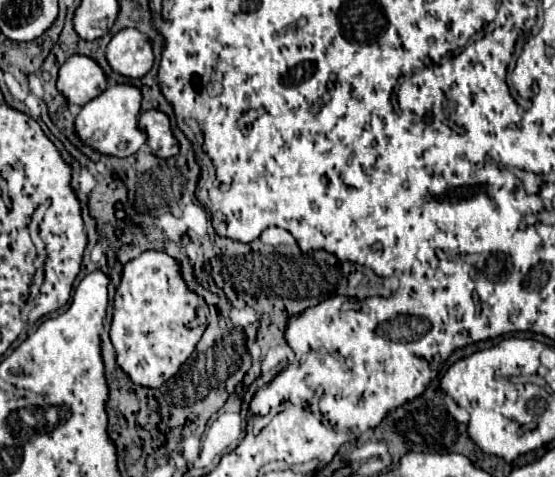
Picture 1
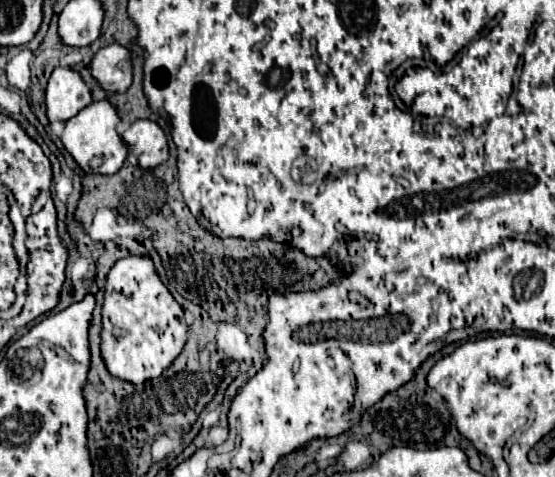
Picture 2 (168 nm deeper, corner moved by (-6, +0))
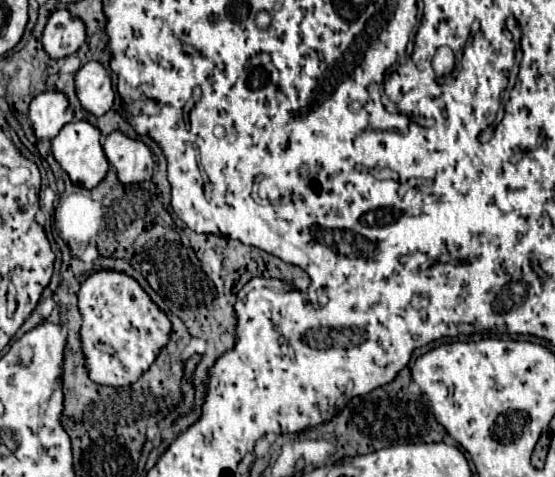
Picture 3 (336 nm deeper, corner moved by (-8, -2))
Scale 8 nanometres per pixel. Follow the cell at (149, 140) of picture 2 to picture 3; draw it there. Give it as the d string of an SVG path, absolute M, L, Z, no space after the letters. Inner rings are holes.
M113 131L103 139L103 151L109 161L109 167L115 169L117 179L123 185L151 179L153 159L145 143L137 139L129 139L119 131Z

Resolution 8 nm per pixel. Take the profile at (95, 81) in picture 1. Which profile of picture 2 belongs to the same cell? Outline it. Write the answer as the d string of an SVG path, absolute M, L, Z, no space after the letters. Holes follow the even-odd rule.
M57 67L45 89L49 121L69 121L93 101L89 85L71 67Z

